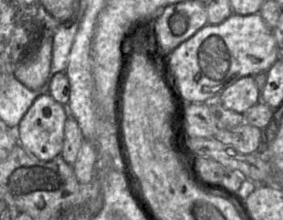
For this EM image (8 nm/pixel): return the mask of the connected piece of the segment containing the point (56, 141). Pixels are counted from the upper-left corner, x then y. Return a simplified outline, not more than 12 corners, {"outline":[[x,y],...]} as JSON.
{"outline":[[38,97],[18,143],[41,161],[61,154],[68,110]]}

